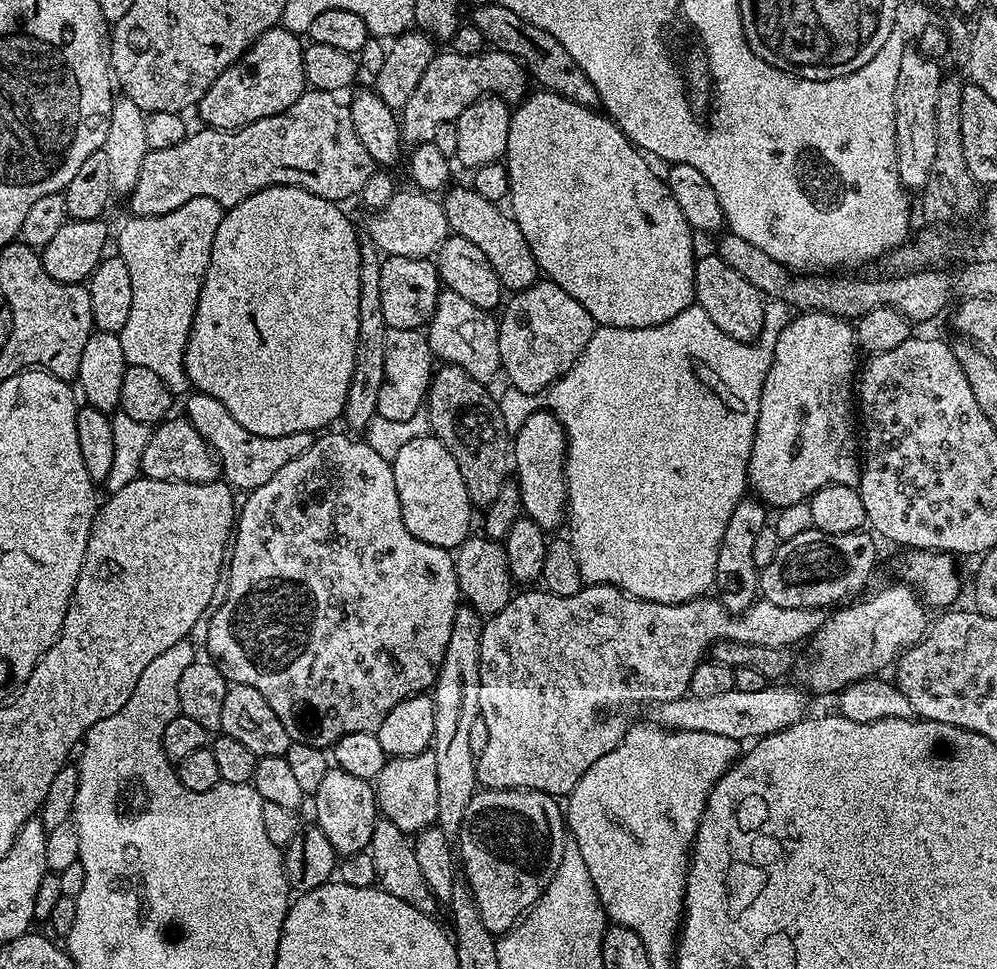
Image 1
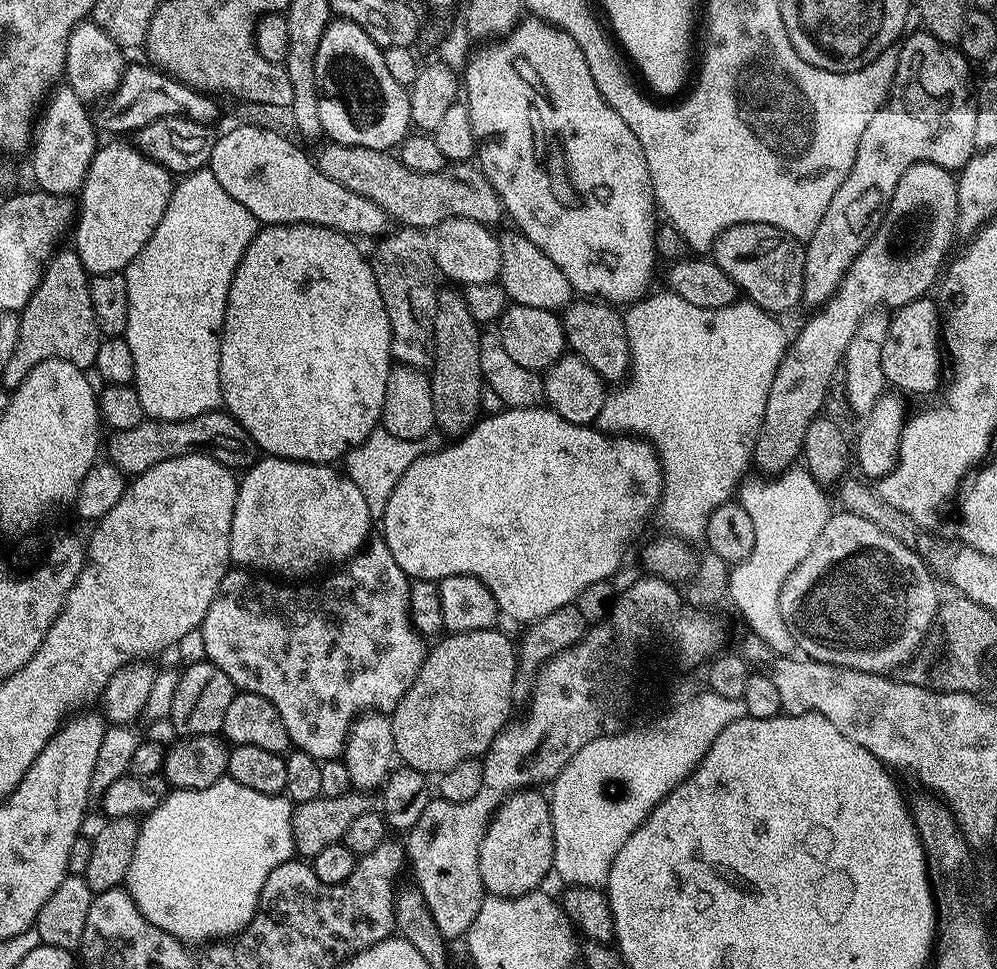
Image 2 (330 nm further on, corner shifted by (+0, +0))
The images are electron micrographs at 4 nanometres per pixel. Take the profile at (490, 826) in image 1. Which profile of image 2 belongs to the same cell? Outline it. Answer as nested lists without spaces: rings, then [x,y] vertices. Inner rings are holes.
[[[521,790],[507,796],[488,823],[482,838],[478,870],[482,874],[485,893],[494,896],[524,896],[537,891],[554,868],[554,826],[552,825],[552,805],[549,797],[540,790]]]

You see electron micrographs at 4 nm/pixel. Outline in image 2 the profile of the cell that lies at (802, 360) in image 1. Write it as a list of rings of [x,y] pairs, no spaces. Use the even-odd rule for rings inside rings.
[[[917,30],[908,41],[906,40],[898,48],[896,72],[890,78],[888,98],[878,110],[878,114],[874,114],[870,122],[866,122],[866,130],[862,130],[862,139],[858,142],[850,174],[846,174],[834,198],[830,198],[830,206],[826,206],[814,234],[806,241],[800,295],[805,305],[825,304],[836,293],[854,258],[868,245],[877,226],[882,222],[884,211],[890,206],[890,198],[894,198],[894,190],[902,174],[906,174],[910,166],[920,163],[921,160],[930,160],[943,168],[959,170],[964,168],[969,158],[978,151],[974,142],[974,118],[977,107],[974,84],[972,88],[972,80],[968,77],[969,59],[963,55],[959,47],[943,44],[941,40],[923,30]]]

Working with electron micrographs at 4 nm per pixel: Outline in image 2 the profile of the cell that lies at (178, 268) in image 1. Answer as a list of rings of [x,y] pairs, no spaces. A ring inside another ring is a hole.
[[[205,166],[196,172],[181,175],[175,181],[170,202],[166,206],[166,214],[162,214],[162,222],[158,222],[158,230],[154,230],[154,234],[150,234],[150,242],[146,242],[146,246],[142,246],[142,250],[137,256],[124,267],[126,294],[130,294],[130,318],[123,338],[134,354],[134,387],[138,399],[142,401],[142,410],[147,419],[185,420],[186,418],[194,418],[198,414],[215,412],[221,407],[224,395],[220,385],[220,336],[224,333],[230,282],[250,246],[250,242],[256,237],[257,231],[258,221],[254,218],[254,214],[250,214],[250,210],[246,210],[246,206],[242,206],[242,202],[230,198],[230,194],[226,194],[226,190],[222,190],[218,178],[214,178],[211,167]]]

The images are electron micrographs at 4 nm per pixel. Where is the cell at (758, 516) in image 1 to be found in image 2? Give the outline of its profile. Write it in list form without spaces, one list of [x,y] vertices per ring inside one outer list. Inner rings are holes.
[[[921,160],[920,163],[910,166],[906,174],[902,174],[894,190],[894,198],[890,198],[890,206],[884,211],[882,222],[877,226],[868,245],[854,258],[836,293],[813,311],[816,313],[801,326],[797,336],[791,337],[787,350],[783,352],[782,362],[774,374],[774,382],[766,398],[764,421],[756,436],[754,464],[761,468],[757,468],[761,473],[779,474],[797,463],[798,457],[804,451],[806,426],[810,426],[810,422],[821,415],[823,408],[820,407],[828,396],[828,387],[841,371],[846,346],[850,346],[850,340],[854,338],[860,321],[865,320],[871,312],[880,309],[895,310],[931,293],[928,291],[931,290],[932,283],[934,288],[945,267],[944,255],[951,250],[952,239],[957,239],[958,236],[956,219],[960,211],[956,181],[953,169],[943,168],[930,160]]]

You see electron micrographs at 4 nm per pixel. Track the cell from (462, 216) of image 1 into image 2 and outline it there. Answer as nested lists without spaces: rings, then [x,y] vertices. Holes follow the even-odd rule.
[[[576,298],[563,309],[562,319],[567,347],[581,356],[603,380],[620,382],[627,377],[632,366],[630,346],[624,317],[613,305],[596,298]]]

